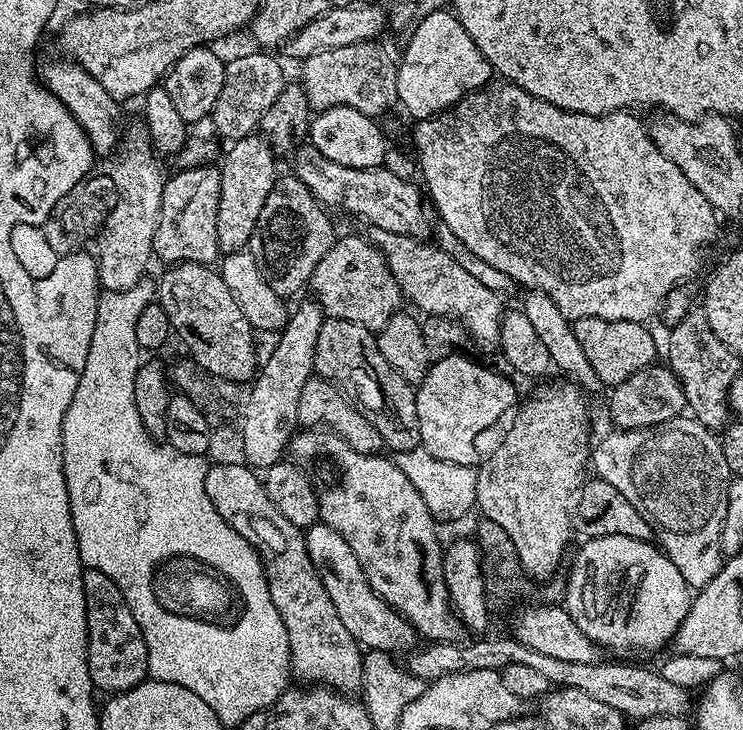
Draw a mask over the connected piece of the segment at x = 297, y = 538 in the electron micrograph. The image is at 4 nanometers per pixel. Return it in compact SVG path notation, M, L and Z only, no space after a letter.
M247 463L215 464L209 467L206 474L206 494L210 502L214 502L214 510L222 514L224 521L234 529L260 555L264 567L264 577L270 590L270 602L274 602L274 610L282 618L288 635L288 659L290 672L300 682L315 682L327 686L339 693L356 694L360 692L360 679L364 657L361 645L342 626L342 618L338 618L338 610L334 610L334 602L330 602L330 594L326 594L326 586L322 586L322 578L318 578L318 570L314 570L314 562L306 550L304 532L290 518L285 518L282 510L270 502L264 489L264 481Z

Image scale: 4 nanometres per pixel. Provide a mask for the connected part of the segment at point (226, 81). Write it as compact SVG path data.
M268 50L248 52L245 56L229 59L224 66L222 90L218 93L218 102L214 102L210 124L216 127L217 137L225 136L225 141L241 140L253 135L260 127L262 114L270 110L274 98L282 94L286 83L284 68L272 57Z

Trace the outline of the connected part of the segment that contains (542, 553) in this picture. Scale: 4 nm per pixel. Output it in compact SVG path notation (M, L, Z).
M564 380L534 389L532 397L515 409L504 441L493 450L492 457L484 465L479 465L476 473L476 508L479 515L498 523L510 534L525 574L529 578L537 576L541 582L558 572L560 559L568 548L568 539L573 539L570 505L585 479L584 468L586 472L590 464L588 400L584 397L587 395L579 384Z

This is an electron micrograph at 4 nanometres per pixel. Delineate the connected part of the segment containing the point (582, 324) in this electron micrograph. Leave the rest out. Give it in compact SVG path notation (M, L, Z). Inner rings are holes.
M593 316L572 321L578 346L582 346L590 366L594 366L597 381L601 385L608 384L607 386L626 382L630 374L638 374L638 370L650 368L657 363L656 340L648 327L647 323L638 320L607 320Z

